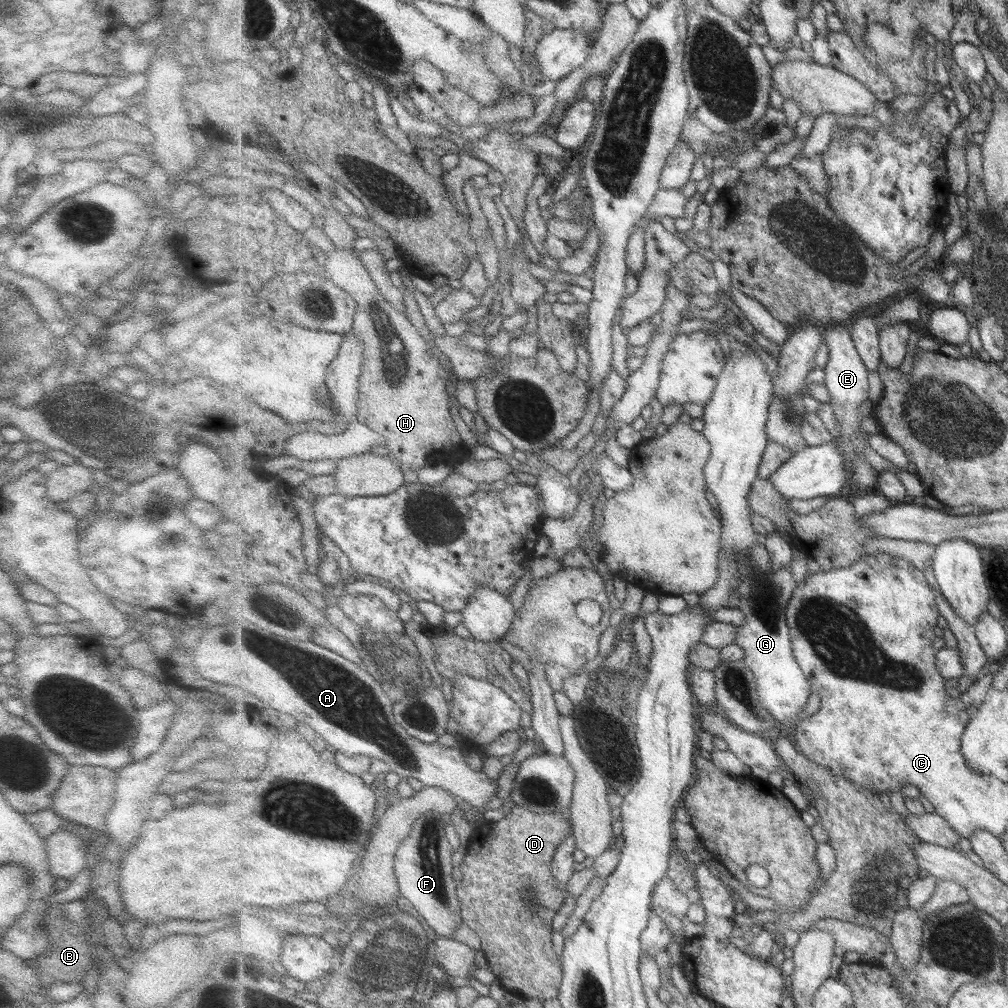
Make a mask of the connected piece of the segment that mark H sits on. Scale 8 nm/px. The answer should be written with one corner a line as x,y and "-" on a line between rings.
337,249
326,254
327,278
344,289
358,305
352,330
362,342
365,361
357,420
386,438
383,447
389,450
387,457
393,459
403,472
417,472
431,464
430,452
449,452
449,444
461,442
445,389
447,372
411,320
384,299
359,254

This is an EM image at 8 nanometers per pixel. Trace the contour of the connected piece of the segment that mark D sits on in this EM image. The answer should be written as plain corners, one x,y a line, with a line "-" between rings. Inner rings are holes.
515,806
500,821
475,822
468,837
466,853
458,865
462,874
457,889
462,902
464,923
474,929
483,941
483,952
490,959
491,968
497,974
506,991
519,992
526,998
539,1001
558,998
565,967
562,954
553,944
553,918
569,896
567,883
558,885
553,874
553,861
557,848
569,838
572,823
568,812
537,814
524,806

